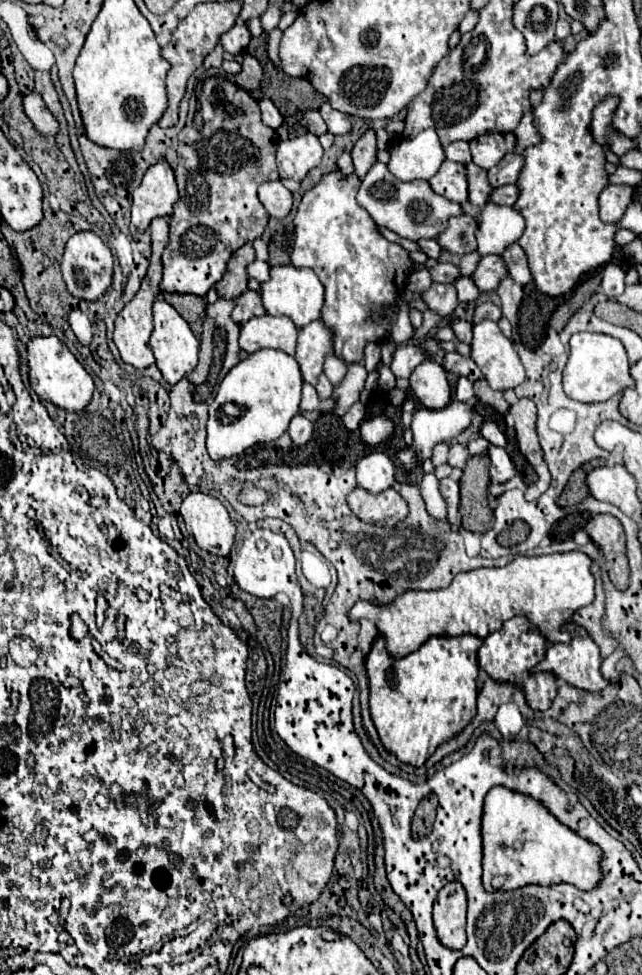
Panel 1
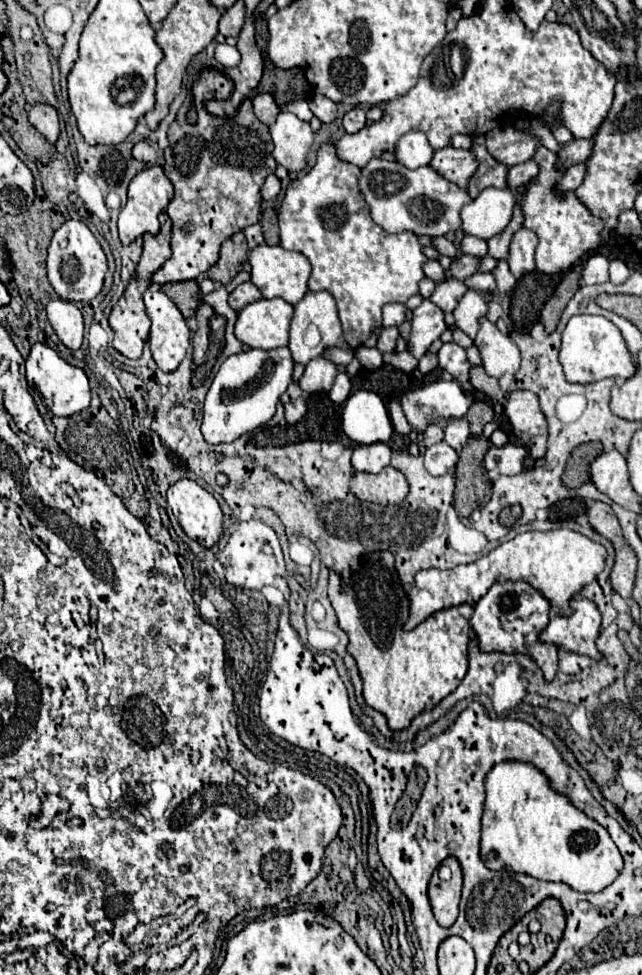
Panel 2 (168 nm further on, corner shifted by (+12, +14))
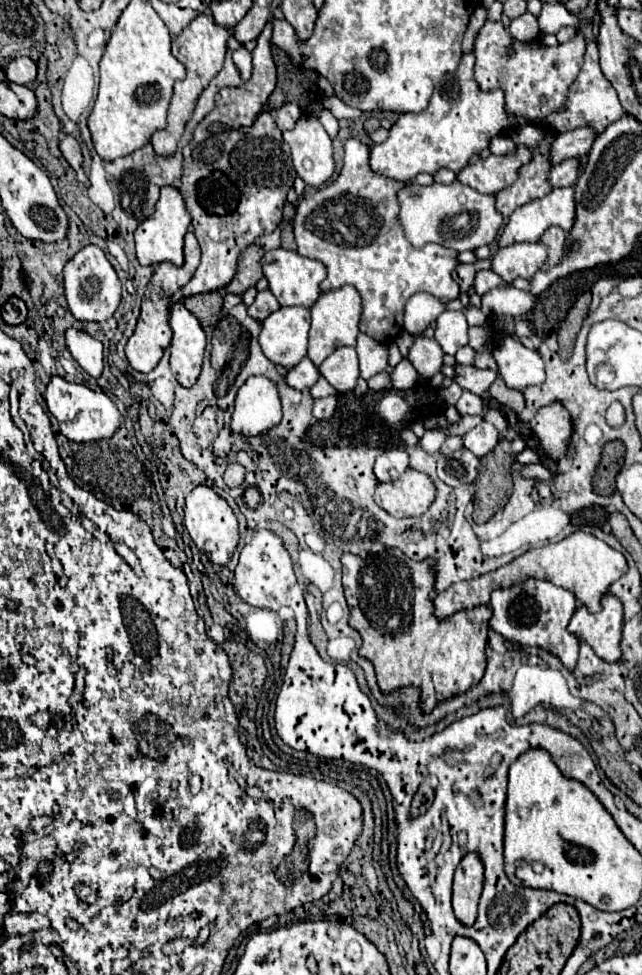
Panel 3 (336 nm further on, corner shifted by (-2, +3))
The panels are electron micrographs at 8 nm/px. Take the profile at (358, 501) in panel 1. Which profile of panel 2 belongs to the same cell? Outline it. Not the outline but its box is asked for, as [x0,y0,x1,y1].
[351,465,409,505]

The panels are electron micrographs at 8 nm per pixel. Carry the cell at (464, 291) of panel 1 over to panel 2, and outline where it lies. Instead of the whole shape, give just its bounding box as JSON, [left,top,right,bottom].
[465,273,497,293]

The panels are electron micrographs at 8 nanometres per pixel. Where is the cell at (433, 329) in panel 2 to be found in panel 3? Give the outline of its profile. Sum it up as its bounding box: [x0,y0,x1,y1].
[435,310,467,354]

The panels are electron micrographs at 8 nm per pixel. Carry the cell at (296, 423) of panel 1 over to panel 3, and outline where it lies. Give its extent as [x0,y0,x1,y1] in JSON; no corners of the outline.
[313,396,337,420]

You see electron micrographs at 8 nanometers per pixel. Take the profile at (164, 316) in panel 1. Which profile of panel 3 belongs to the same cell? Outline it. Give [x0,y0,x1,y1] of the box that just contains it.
[169,302,205,388]

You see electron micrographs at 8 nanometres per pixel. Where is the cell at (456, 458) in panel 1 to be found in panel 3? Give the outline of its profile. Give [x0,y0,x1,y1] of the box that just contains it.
[463,420,499,458]

